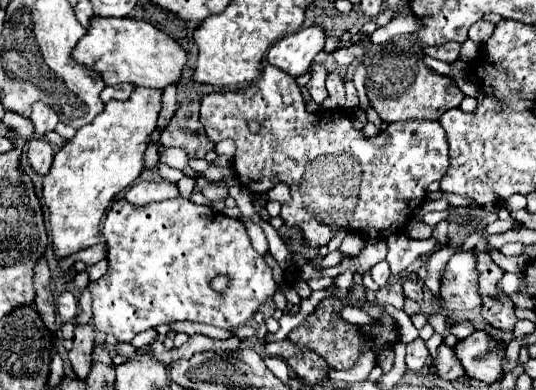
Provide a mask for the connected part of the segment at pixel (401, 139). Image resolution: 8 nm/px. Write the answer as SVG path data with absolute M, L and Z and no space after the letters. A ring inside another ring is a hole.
M264 66L262 68L262 74L248 86L248 88L242 88L242 90L220 90L220 92L212 92L208 96L202 98L202 110L200 110L200 124L204 126L204 132L206 132L206 138L210 142L220 142L224 138L230 138L234 140L236 144L236 154L234 154L234 172L238 174L238 180L242 186L246 186L250 192L256 192L256 194L266 194L270 188L274 188L276 184L284 182L288 184L290 188L290 200L282 204L282 212L280 212L280 218L284 220L286 226L290 228L298 228L302 232L302 238L304 242L310 246L310 248L320 248L320 246L326 246L334 232L338 230L348 230L348 232L358 232L358 234L364 234L368 238L382 238L386 240L390 234L396 234L400 232L408 218L414 216L414 210L424 202L426 198L426 188L434 182L434 180L440 180L444 176L444 170L448 170L448 142L446 142L446 134L444 134L444 128L440 126L440 122L396 122L396 124L388 124L378 136L374 138L366 138L360 130L354 130L352 128L352 120L346 112L306 112L304 106L302 106L302 94L300 94L300 88L296 84L296 80L288 74L284 74L282 70L276 70L276 66ZM246 122L260 122L262 130L260 134L248 134L248 126Z

